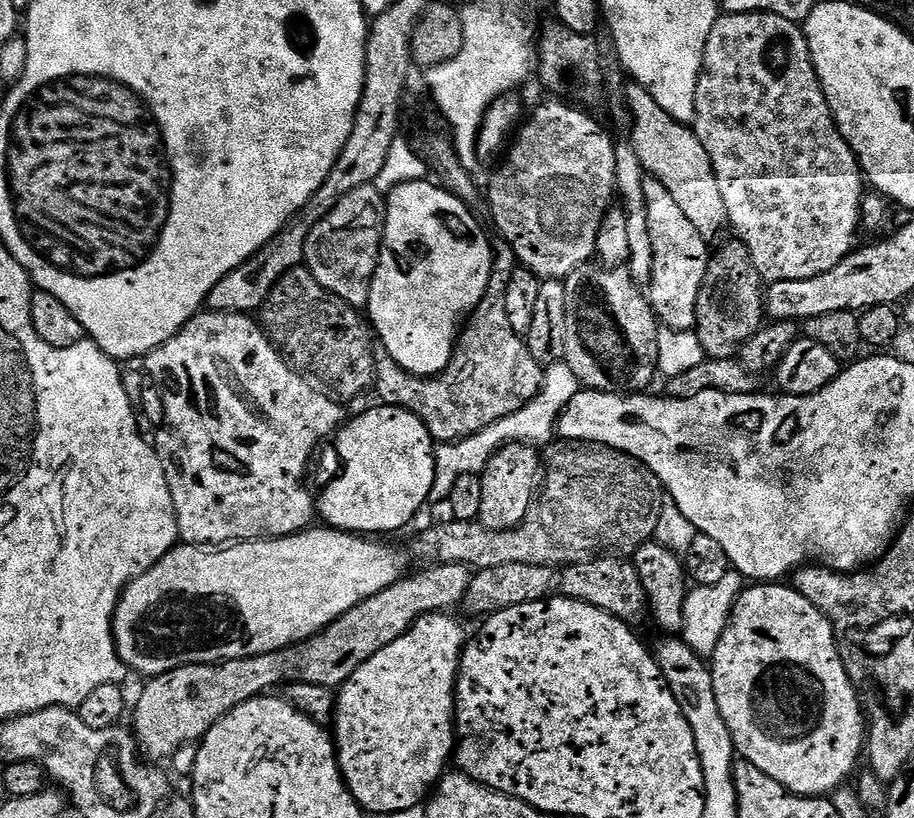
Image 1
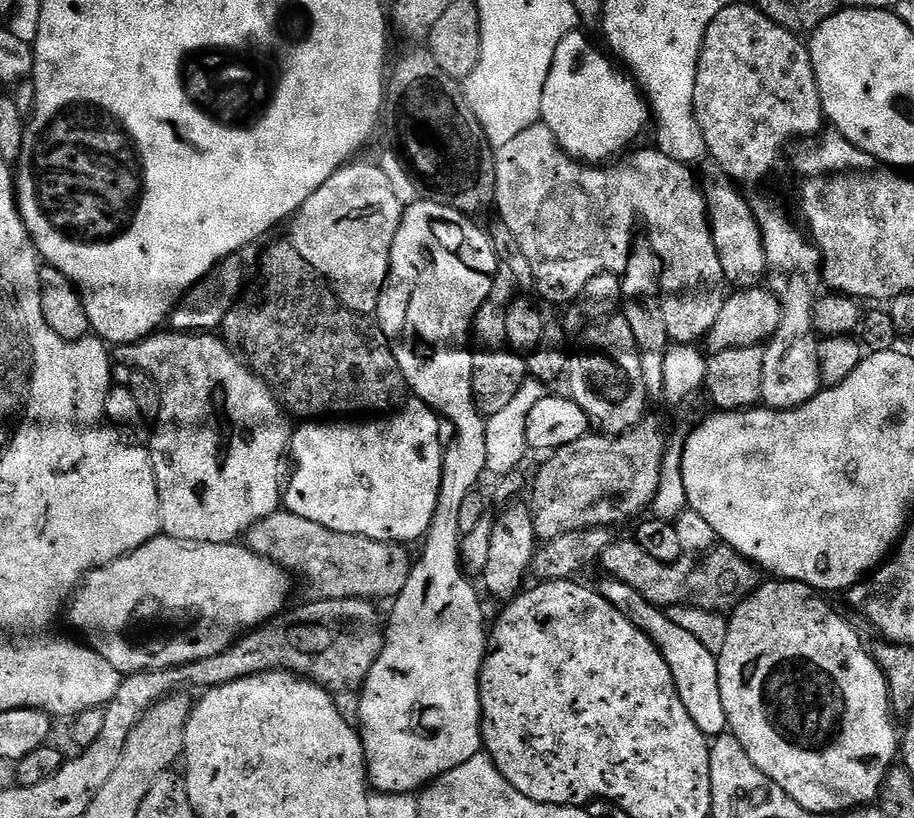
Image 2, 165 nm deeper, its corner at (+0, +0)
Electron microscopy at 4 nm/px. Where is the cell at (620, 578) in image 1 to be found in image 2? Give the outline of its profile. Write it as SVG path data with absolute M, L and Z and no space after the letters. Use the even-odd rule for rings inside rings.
M616 538L606 548L598 564L608 571L605 573L611 579L626 582L626 586L634 586L634 590L638 590L638 594L642 594L646 602L665 610L697 608L728 614L762 583L761 569L725 543L697 556L685 554L673 564L667 564L658 562L658 558L650 558L650 554L646 554L646 550L638 546L635 538Z

